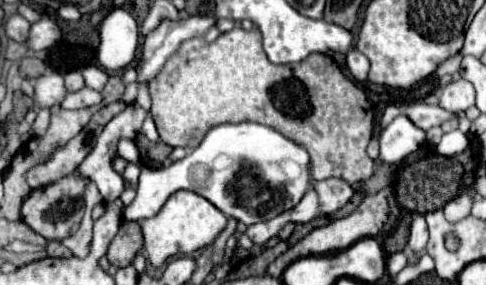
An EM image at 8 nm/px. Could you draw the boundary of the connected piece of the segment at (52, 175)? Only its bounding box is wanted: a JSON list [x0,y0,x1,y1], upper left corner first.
[26,103,126,189]

